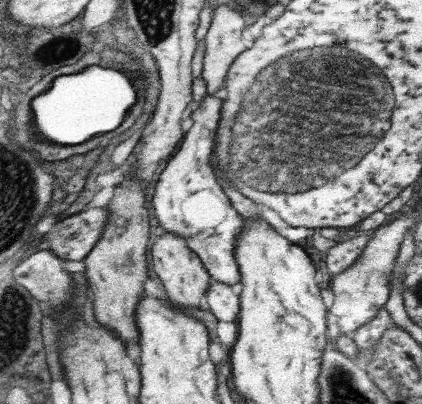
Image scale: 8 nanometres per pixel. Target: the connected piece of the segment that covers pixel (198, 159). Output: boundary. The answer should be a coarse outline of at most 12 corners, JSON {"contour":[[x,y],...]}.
{"contour":[[210,93],[154,187],[163,229],[214,280],[240,288],[245,218],[211,159],[222,101]]}

